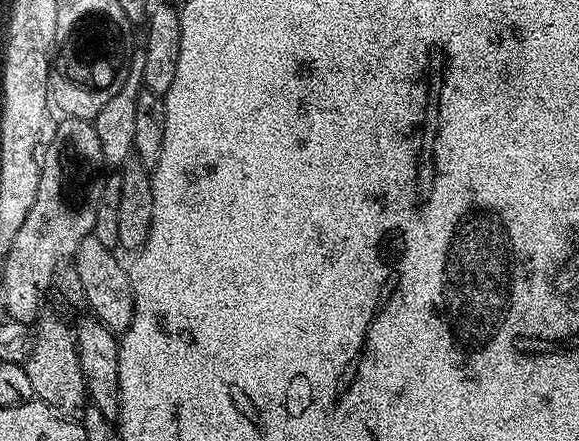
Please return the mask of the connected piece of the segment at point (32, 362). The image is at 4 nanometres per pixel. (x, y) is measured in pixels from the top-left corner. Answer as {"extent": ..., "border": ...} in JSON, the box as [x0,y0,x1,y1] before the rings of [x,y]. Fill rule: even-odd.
{"extent":[23,313,89,420],"border":[[[42,313],[36,319],[34,344],[23,365],[26,368],[29,384],[33,387],[35,398],[40,402],[46,403],[52,410],[58,411],[64,417],[77,420],[82,417],[84,408],[89,404],[89,399],[87,385],[84,383],[84,376],[80,368],[79,354],[75,348],[74,333],[69,326],[65,326],[59,317],[47,313]]]}

